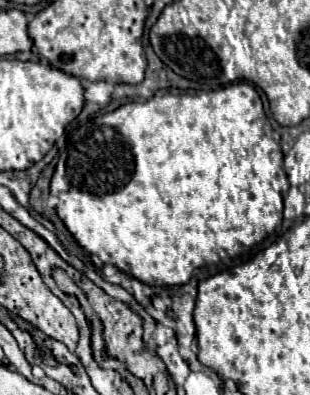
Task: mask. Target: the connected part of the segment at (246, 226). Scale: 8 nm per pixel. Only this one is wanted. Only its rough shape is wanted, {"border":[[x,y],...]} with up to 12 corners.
{"border":[[253,84],[67,134],[51,194],[149,286],[249,252],[291,187]]}

